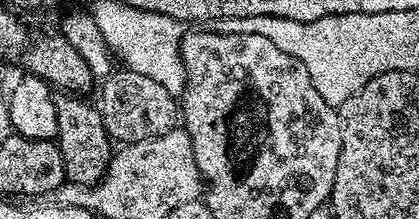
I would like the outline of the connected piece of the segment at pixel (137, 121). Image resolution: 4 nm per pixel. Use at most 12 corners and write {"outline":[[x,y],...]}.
{"outline":[[112,71],[97,107],[120,145],[165,134],[177,100],[153,78]]}

